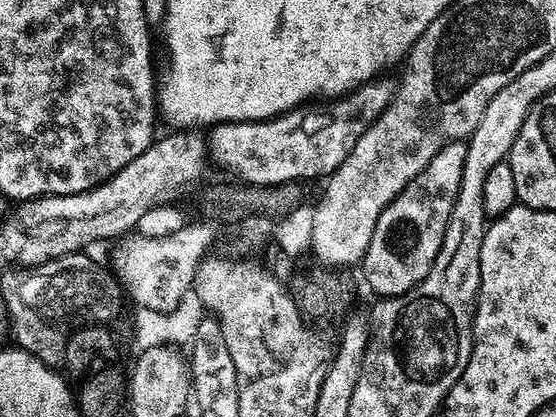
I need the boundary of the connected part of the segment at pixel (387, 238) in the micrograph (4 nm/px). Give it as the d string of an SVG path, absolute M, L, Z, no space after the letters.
M465 143L444 146L380 214L372 242L360 265L360 271L366 275L367 286L379 292L379 297L402 296L415 288L433 266L450 221L452 206L458 197L465 158Z

